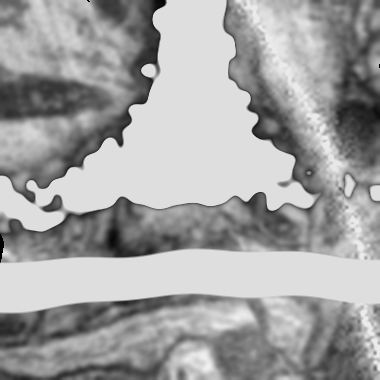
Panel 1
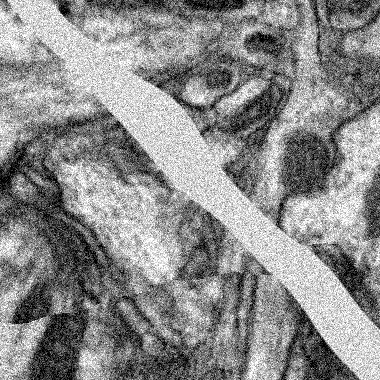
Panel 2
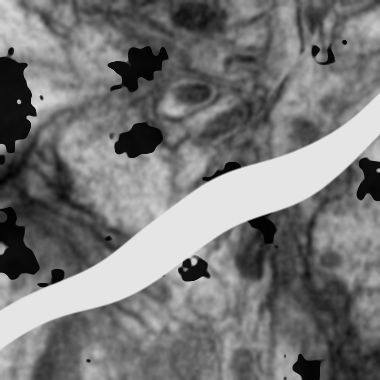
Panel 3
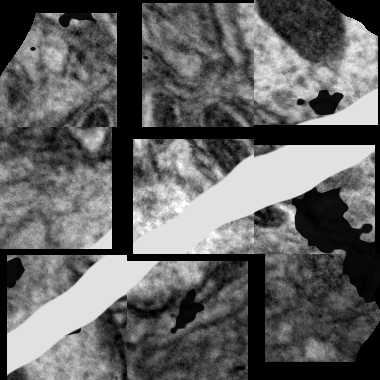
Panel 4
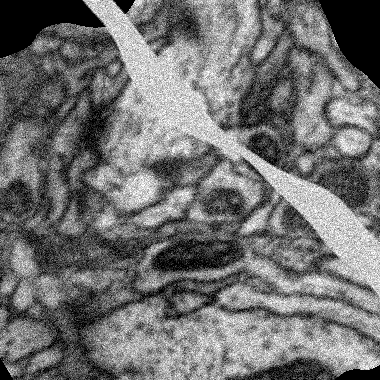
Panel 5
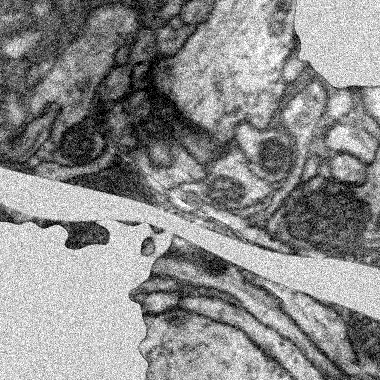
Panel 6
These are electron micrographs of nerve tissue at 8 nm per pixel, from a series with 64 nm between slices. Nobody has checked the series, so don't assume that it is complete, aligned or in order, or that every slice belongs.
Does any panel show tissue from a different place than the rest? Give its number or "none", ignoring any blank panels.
none

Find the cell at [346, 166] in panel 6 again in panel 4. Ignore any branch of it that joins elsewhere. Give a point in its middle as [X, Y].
[55, 54]

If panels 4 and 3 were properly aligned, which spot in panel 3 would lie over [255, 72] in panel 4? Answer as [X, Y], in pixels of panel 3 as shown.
[341, 217]

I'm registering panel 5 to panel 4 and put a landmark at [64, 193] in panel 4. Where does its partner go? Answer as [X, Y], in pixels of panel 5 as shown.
[213, 85]

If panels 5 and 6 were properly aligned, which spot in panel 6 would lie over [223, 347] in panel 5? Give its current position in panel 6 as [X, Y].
[194, 352]

